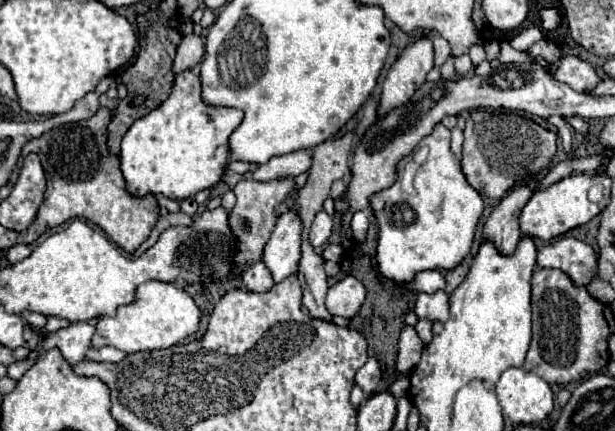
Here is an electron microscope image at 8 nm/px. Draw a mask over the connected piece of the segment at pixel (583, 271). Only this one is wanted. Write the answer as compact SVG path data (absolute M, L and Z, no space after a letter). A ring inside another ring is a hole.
M559 238L537 254L537 264L543 268L559 268L577 286L585 286L597 274L597 260L591 246L575 238Z

